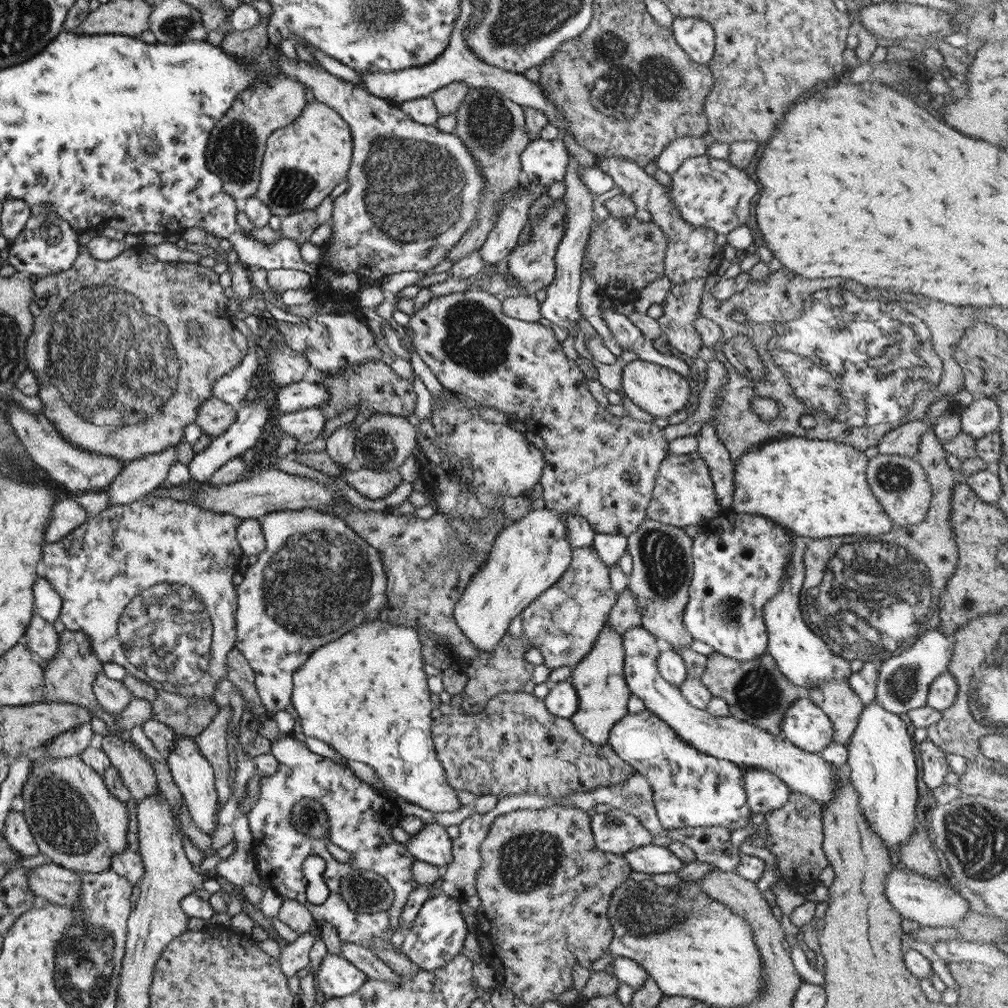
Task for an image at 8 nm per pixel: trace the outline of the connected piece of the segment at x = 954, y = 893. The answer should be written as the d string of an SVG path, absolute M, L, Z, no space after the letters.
M898 869L887 874L883 886L883 894L889 900L889 904L900 914L902 918L915 920L921 927L924 926L955 926L969 910L969 902L974 900L964 899L958 892L958 888L946 881L935 881L918 874Z

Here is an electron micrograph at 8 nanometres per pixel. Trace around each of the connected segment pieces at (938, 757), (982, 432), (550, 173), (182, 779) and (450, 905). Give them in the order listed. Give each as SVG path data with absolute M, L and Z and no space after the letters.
M927 739L917 743L923 781L928 789L935 788L943 782L950 766L945 760L945 753Z
M992 398L972 401L959 411L961 431L975 440L997 430L1000 417L998 407Z
M533 138L521 151L519 155L520 170L523 179L543 186L549 186L555 180L563 180L569 153L560 139L539 139Z
M174 734L173 748L167 752L165 762L170 770L172 781L179 790L182 800L185 801L187 814L191 822L199 828L203 834L211 838L212 832L218 825L217 813L217 791L214 787L214 772L211 765L201 754L199 748L195 746L193 737Z
M445 895L433 896L423 901L415 914L400 952L416 968L433 970L460 953L466 933L465 922L459 914L459 900Z

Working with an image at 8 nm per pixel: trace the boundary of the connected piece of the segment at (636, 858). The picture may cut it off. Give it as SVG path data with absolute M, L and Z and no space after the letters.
M643 846L627 852L623 857L630 871L642 872L651 876L679 873L679 868L683 868L684 864L663 846Z

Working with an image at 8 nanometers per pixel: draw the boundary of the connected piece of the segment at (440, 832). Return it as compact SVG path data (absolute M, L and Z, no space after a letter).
M436 823L425 824L419 832L409 837L404 848L413 859L443 868L451 861L451 842L443 827Z

